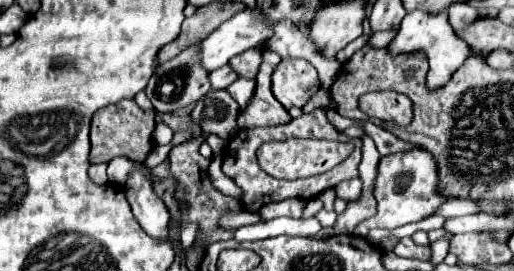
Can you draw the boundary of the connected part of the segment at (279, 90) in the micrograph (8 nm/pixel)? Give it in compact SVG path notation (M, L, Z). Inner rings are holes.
M286 58L272 74L272 92L286 108L303 107L320 88L318 72L306 60Z

